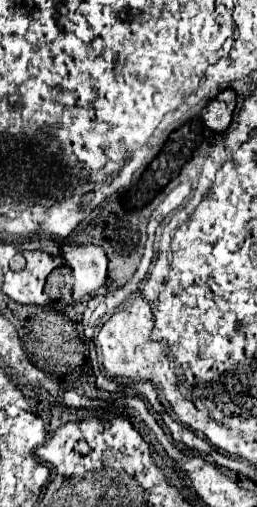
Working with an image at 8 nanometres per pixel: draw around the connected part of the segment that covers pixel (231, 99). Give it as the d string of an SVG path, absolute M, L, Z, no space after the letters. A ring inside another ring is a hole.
M226 88L214 100L210 100L208 106L202 110L202 120L206 128L214 132L226 130L230 126L234 108L236 108L236 92L232 88Z

